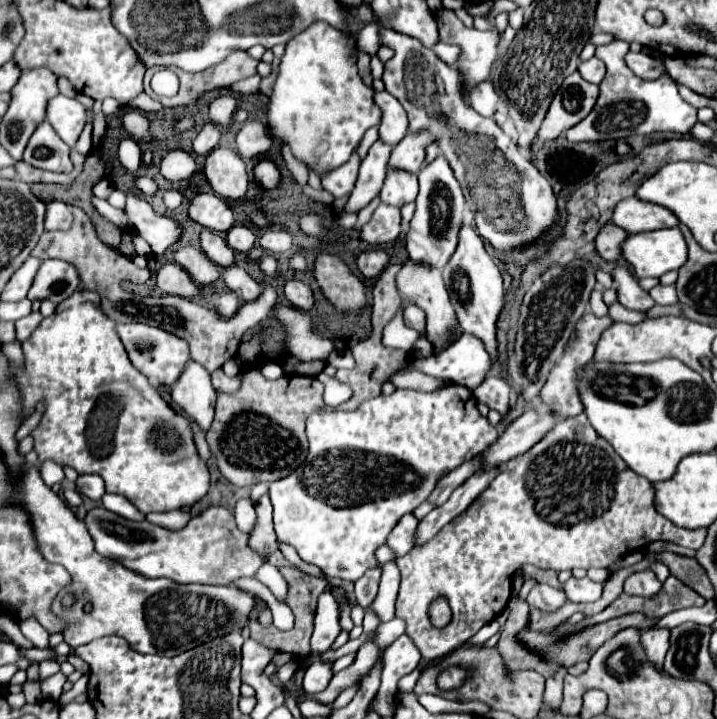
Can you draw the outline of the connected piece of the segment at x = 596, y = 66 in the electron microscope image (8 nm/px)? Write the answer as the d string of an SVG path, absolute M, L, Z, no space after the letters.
M590 58L590 60L586 60L586 62L580 62L578 72L580 72L580 76L582 76L584 80L588 80L588 82L592 82L592 84L600 84L602 78L604 78L604 74L606 74L606 68L604 68L602 60Z

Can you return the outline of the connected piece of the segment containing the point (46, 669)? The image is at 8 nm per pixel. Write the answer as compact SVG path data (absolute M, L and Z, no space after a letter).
M44 660L40 662L40 680L46 680L48 676L60 672L60 664L54 662L54 660Z

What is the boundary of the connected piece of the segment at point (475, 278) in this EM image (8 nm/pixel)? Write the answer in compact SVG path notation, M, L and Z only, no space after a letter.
M462 226L458 248L456 248L454 256L450 258L450 262L446 264L442 276L444 276L446 288L450 292L450 302L458 314L462 330L482 338L492 360L496 360L496 334L494 334L496 326L494 324L496 324L496 318L504 304L502 302L502 296L504 296L502 272L496 268L496 264L488 256L482 238L470 226Z

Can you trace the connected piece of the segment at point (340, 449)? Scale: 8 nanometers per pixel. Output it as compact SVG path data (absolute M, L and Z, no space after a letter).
M448 382L442 388L434 390L434 392L420 392L420 390L396 390L390 396L378 396L372 400L362 402L356 410L352 412L342 412L342 410L334 410L334 412L314 412L312 416L308 416L306 420L306 436L310 442L310 450L306 460L286 478L272 482L270 484L270 500L274 506L274 532L276 536L294 546L296 552L300 554L302 560L318 566L328 578L340 578L340 580L352 580L356 582L368 568L376 566L376 558L374 558L374 550L378 546L384 544L386 536L390 534L390 530L396 526L396 522L400 520L400 516L412 512L416 506L420 506L428 494L432 492L432 488L436 486L436 482L450 470L454 470L456 466L464 464L466 460L472 460L478 452L482 452L486 446L490 446L496 438L498 438L498 428L492 426L486 416L482 416L476 408L476 398L472 394L472 390L468 390L462 384L456 382Z

